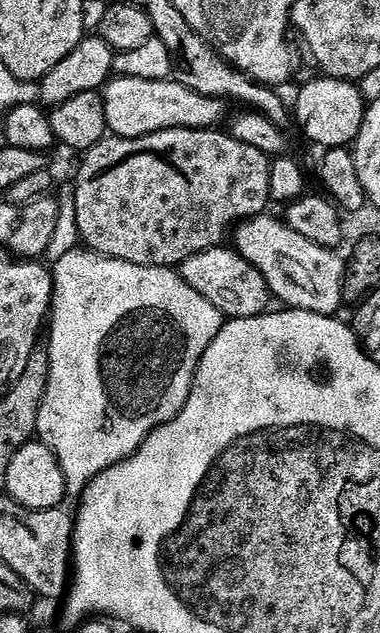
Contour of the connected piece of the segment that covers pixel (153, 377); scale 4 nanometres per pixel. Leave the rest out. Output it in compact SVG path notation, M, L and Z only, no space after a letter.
M81 248L82 250L70 250L67 254L62 254L58 258L58 263L53 263L52 273L54 276L54 296L56 301L52 306L52 325L48 330L48 338L50 334L50 350L48 349L48 357L50 360L50 376L46 380L46 395L42 398L42 406L38 409L38 429L36 431L37 437L41 441L45 442L51 450L54 451L54 455L58 457L58 462L62 466L63 472L66 474L67 483L71 487L80 486L85 487L87 484L94 482L95 479L101 477L106 470L113 469L114 466L118 466L126 458L132 457L137 450L142 447L142 443L145 442L146 437L157 430L163 422L170 422L174 419L183 408L186 406L186 402L190 399L190 391L194 388L194 380L198 373L198 365L202 362L202 357L206 355L206 349L214 342L214 337L222 331L224 325L224 315L222 311L217 310L215 306L208 300L204 300L204 296L200 296L200 292L196 292L190 285L183 280L181 273L177 269L169 266L141 266L140 264L132 264L131 262L125 262L124 260L116 260L110 258L106 254L97 254L96 251L89 248Z

